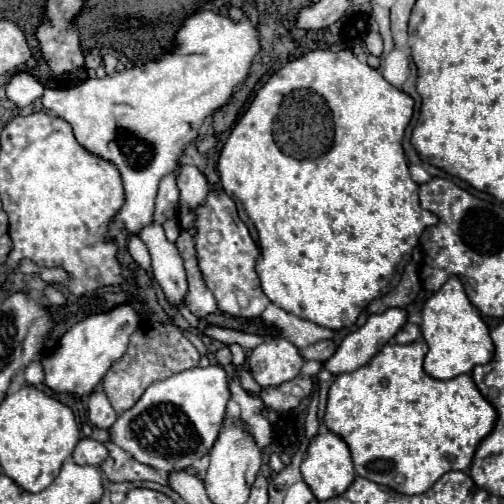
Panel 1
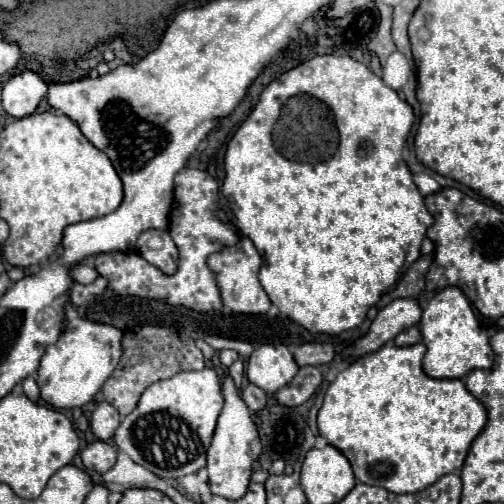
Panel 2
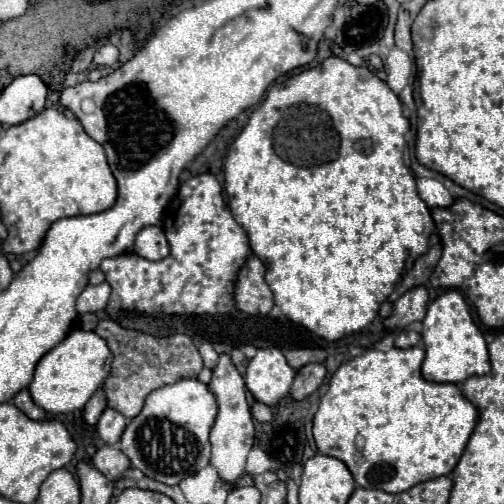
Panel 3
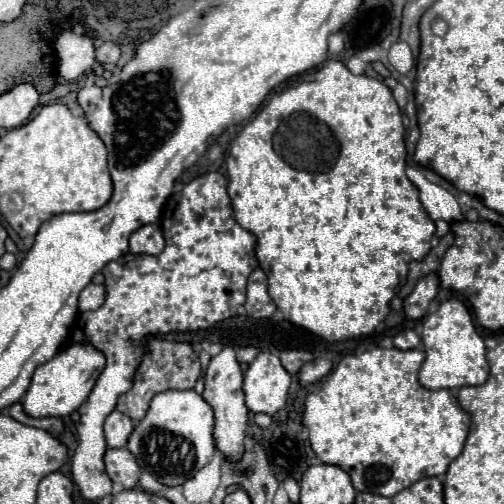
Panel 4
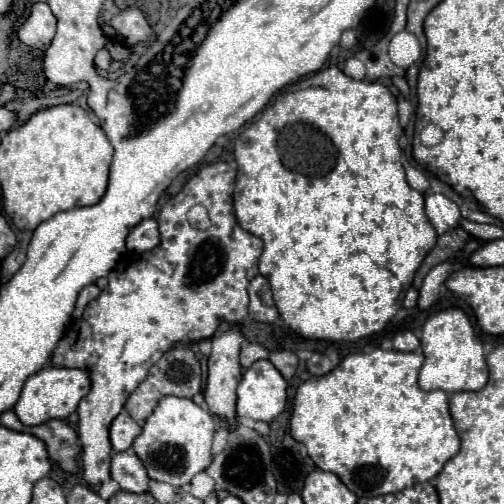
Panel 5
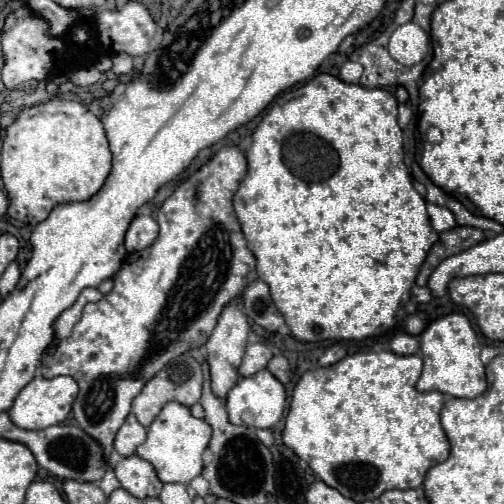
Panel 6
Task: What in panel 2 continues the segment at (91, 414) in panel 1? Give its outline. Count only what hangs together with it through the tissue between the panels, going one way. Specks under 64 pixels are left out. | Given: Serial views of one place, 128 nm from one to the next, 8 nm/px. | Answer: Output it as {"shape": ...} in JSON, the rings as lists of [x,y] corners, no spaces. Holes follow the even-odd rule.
{"shape":[[[100,402],[90,418],[90,428],[98,440],[110,440],[120,426],[120,414],[108,402]]]}

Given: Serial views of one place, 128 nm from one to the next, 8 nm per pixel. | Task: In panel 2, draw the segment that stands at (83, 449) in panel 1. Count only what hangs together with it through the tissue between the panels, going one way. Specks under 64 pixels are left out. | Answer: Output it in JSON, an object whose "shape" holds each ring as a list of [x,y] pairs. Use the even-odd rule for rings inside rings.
{"shape":[[[96,440],[96,442],[88,444],[80,452],[80,456],[82,456],[82,462],[84,462],[84,466],[88,470],[94,470],[98,474],[104,474],[104,472],[108,472],[116,464],[118,452],[116,452],[116,448],[112,444],[102,442],[102,440]]]}

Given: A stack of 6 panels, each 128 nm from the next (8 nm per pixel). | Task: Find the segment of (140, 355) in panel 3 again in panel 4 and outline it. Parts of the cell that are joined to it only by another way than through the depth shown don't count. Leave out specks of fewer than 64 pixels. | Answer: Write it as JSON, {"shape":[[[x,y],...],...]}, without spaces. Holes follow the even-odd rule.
{"shape":[[[150,340],[150,352],[144,356],[140,362],[136,376],[134,376],[134,386],[118,398],[118,410],[128,414],[134,422],[140,422],[148,410],[148,404],[154,394],[164,392],[164,390],[190,390],[194,388],[196,380],[200,378],[200,360],[194,354],[192,346],[186,342],[166,342],[166,340]]]}

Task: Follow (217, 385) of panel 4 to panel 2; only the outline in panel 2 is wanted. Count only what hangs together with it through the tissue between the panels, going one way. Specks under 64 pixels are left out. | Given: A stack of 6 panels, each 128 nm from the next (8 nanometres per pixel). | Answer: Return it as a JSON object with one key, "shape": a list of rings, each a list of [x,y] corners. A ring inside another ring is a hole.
{"shape":[[[226,376],[222,380],[222,394],[224,394],[224,408],[218,416],[218,424],[214,430],[212,446],[208,448],[208,474],[210,474],[210,488],[216,496],[224,496],[230,500],[238,500],[246,494],[250,476],[252,476],[252,462],[260,458],[262,446],[258,438],[256,424],[248,406],[244,404],[240,390],[236,388],[234,380]]]}

